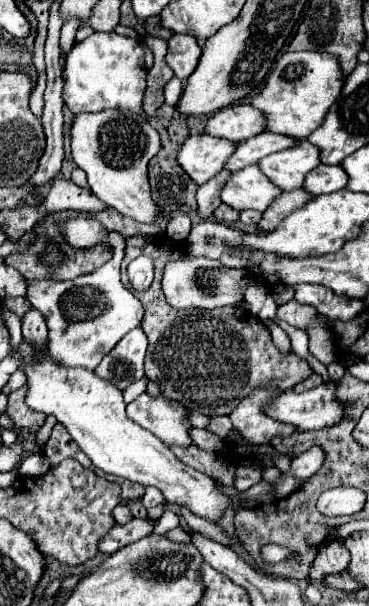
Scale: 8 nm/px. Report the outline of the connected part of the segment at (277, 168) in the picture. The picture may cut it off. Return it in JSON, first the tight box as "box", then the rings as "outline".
{"box":[258,141,320,191],"outline":[[[298,141],[286,151],[278,151],[258,161],[260,171],[282,191],[300,189],[306,173],[320,165],[320,151],[312,143]]]}

